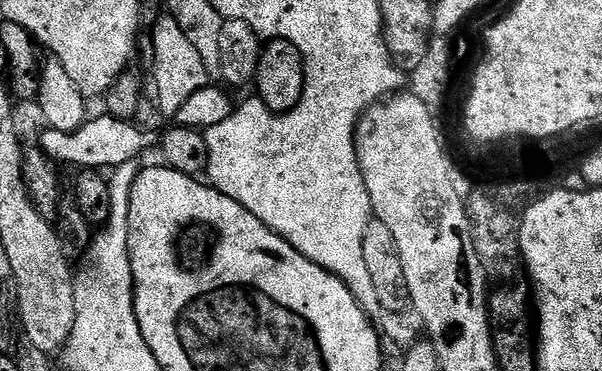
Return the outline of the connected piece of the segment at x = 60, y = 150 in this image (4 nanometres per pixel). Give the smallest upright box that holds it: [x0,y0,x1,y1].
[38,113,162,171]

